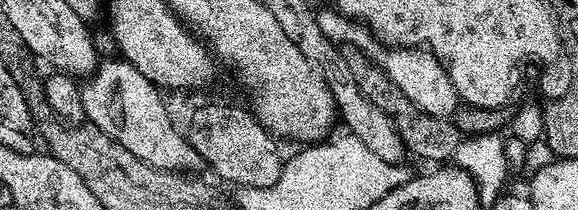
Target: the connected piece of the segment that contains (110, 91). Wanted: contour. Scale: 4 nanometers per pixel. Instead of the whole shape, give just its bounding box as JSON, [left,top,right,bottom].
[81,57,201,172]

